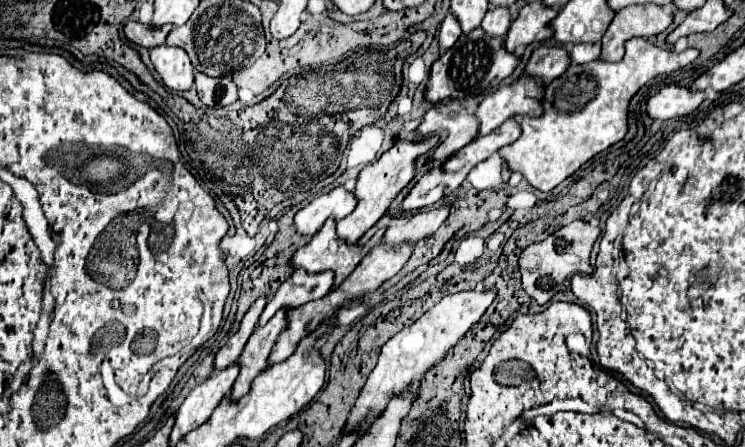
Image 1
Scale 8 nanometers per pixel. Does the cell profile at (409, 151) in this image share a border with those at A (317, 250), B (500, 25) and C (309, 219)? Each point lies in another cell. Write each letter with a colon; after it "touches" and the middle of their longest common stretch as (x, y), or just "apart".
A: touches (341, 238)
B: apart
C: touches (352, 209)

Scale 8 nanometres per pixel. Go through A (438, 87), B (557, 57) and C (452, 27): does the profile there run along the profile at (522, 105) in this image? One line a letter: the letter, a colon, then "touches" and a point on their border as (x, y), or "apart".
A: touches (495, 88)
B: touches (535, 77)
C: apart

